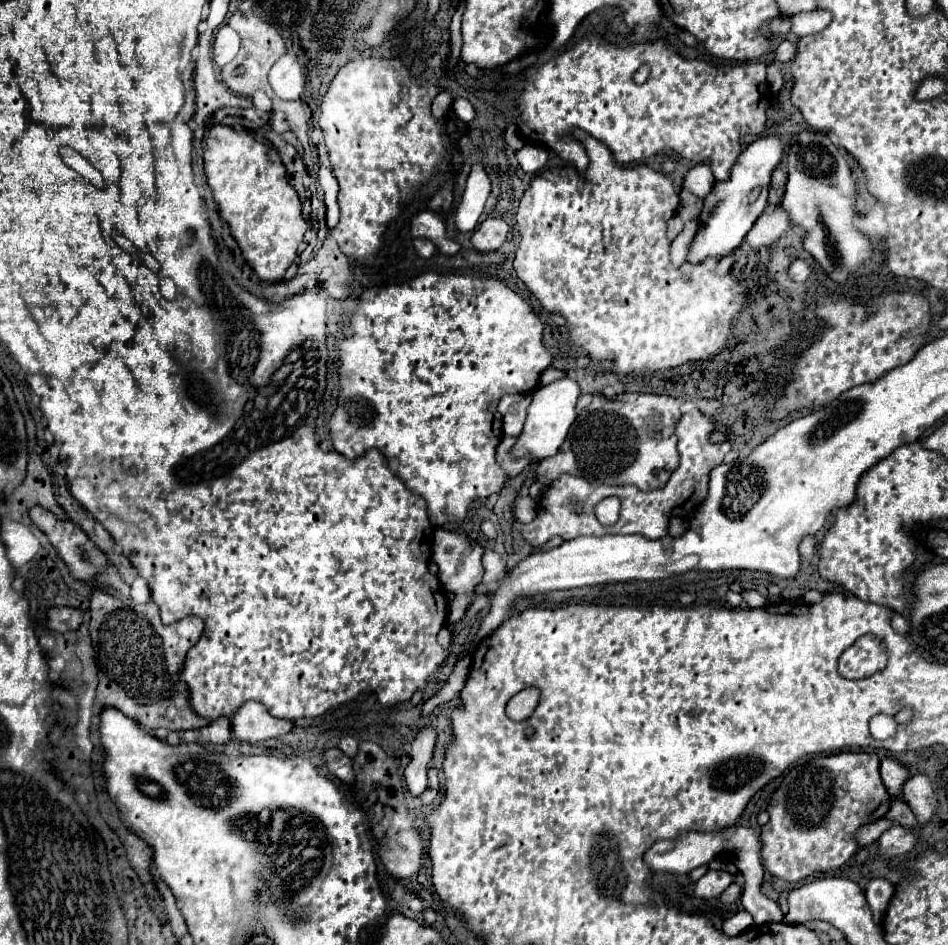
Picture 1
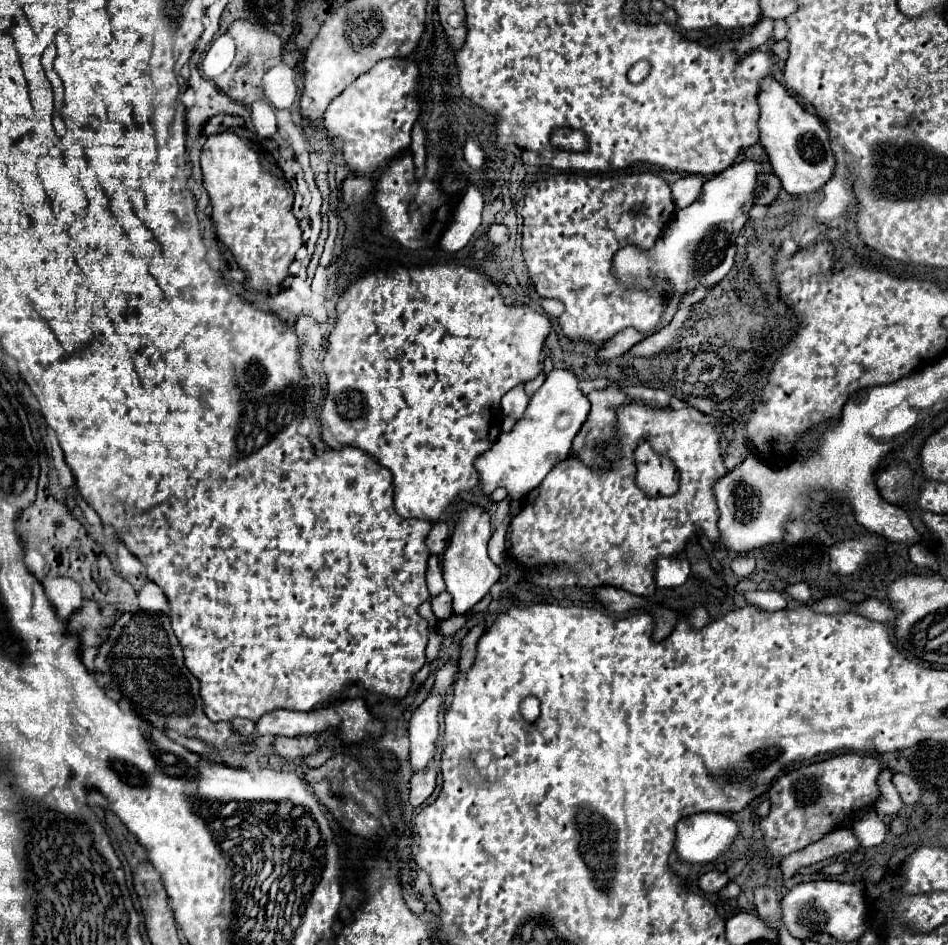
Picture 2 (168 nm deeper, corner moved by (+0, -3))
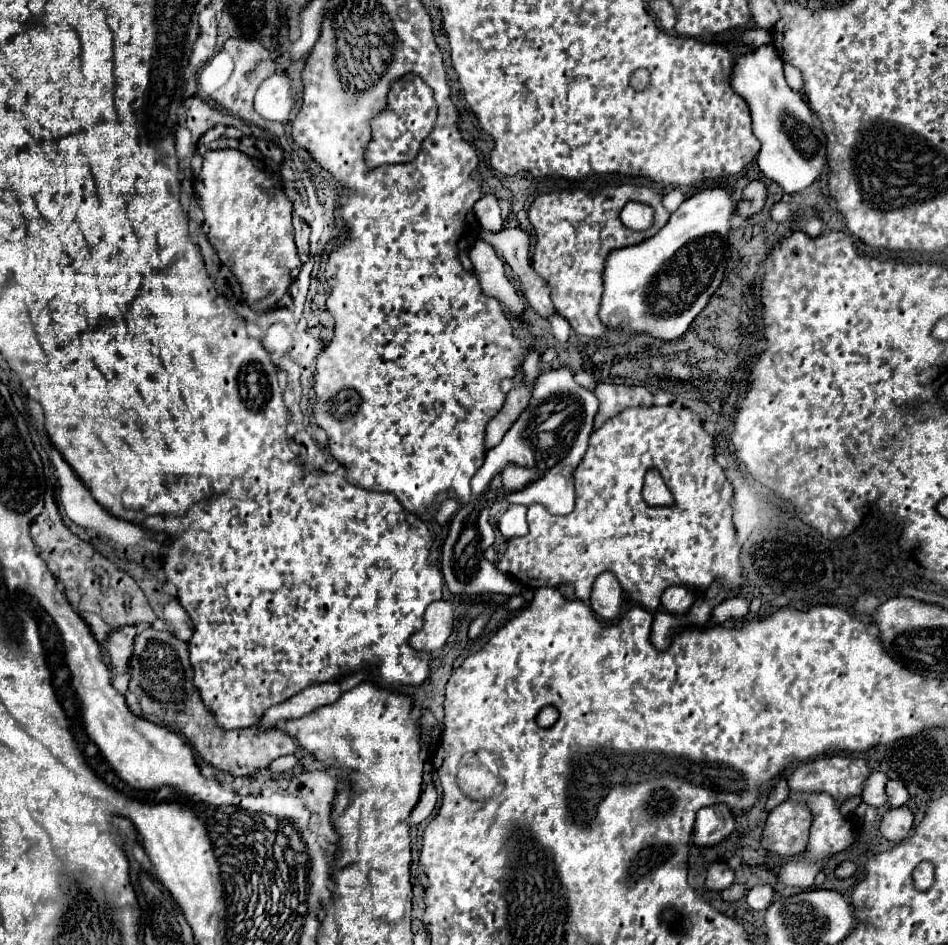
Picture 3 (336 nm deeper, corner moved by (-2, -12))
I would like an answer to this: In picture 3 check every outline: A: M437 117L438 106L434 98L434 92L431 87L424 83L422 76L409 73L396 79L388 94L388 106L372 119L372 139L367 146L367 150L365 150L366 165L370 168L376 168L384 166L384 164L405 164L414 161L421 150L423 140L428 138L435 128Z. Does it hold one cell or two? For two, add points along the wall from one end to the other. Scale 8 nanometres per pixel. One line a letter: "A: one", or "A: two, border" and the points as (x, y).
A: one

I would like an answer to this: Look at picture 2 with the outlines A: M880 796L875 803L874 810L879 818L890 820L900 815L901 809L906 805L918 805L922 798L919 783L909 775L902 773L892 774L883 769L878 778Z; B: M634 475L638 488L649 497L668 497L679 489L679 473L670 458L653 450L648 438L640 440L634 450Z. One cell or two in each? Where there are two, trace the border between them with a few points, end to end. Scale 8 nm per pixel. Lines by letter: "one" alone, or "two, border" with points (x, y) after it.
A: two, border (893, 774), (891, 781), (894, 788), (906, 804)
B: one

